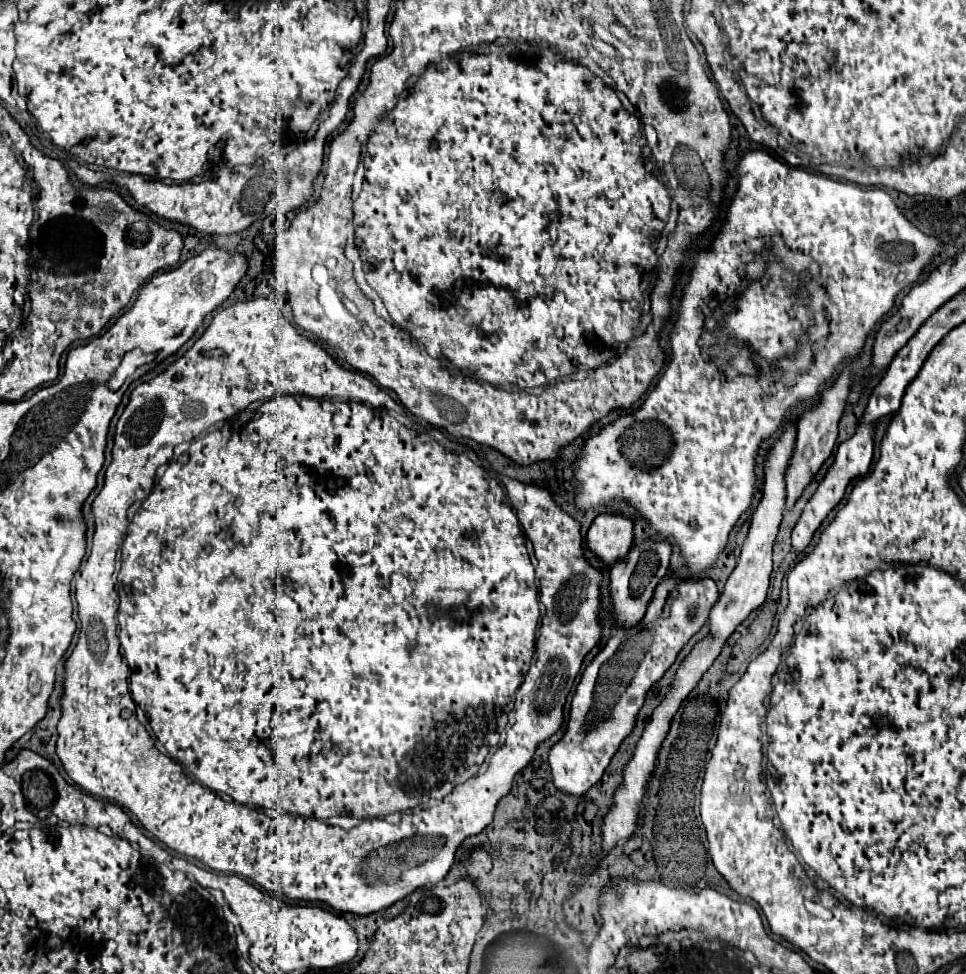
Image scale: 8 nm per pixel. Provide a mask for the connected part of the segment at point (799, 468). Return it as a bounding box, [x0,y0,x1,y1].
[785,371,851,511]

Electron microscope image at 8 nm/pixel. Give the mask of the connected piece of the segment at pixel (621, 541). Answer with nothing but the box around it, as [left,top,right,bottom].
[587,515,633,567]

